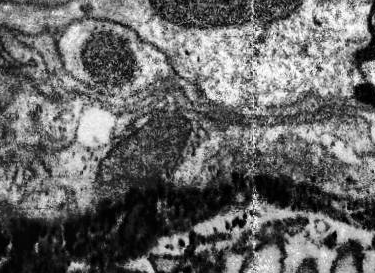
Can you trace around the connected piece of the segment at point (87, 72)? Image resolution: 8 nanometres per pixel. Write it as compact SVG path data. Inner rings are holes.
M105 20L71 22L67 26L67 30L57 38L57 50L59 50L59 56L63 60L65 72L71 74L75 80L91 86L101 96L111 94L111 96L129 98L129 96L137 94L139 90L153 86L155 82L167 82L167 80L179 78L175 68L171 68L171 64L167 62L167 54L163 54L161 50L157 50L151 44L145 44L131 28L115 24L115 22L105 22Z

